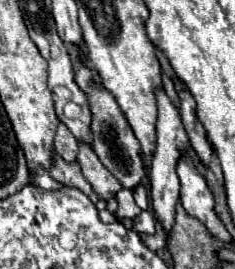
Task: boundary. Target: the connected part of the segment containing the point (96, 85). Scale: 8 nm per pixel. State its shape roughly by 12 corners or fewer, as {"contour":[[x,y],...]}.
{"contour":[[85,48],[73,80],[89,100],[93,146],[123,188],[145,176],[141,146]]}

